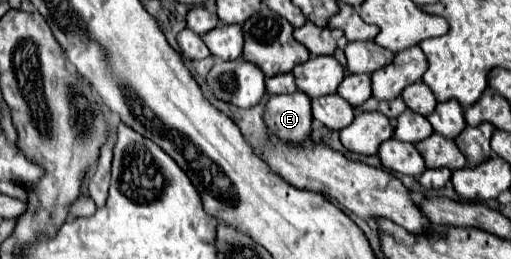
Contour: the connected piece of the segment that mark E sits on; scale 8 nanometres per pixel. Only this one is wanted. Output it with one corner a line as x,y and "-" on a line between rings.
303,91
275,95
267,101
263,121
269,135
283,143
305,143
311,135
311,101

